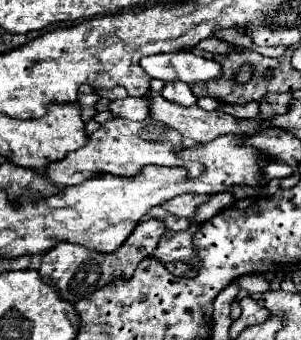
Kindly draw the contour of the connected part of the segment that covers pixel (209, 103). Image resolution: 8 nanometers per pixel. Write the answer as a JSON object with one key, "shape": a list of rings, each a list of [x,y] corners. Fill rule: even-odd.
{"shape":[[[201,97],[199,101],[197,101],[197,105],[201,107],[201,109],[205,109],[205,111],[217,111],[217,109],[221,109],[223,105],[227,105],[225,101],[219,101],[219,99],[215,99],[215,97]]]}

